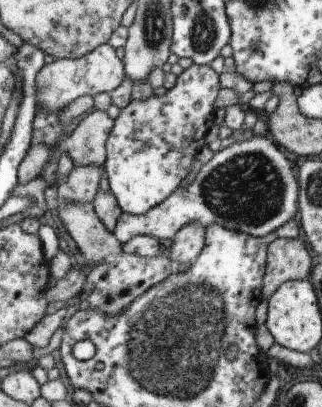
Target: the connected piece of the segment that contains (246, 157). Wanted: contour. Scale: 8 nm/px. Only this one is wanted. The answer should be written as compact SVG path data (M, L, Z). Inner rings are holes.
M251 135L247 139L240 139L227 147L221 148L205 164L191 180L186 189L180 186L170 193L161 203L154 205L146 214L128 216L122 213L117 219L113 230L113 237L121 245L138 234L149 234L157 240L170 239L175 236L183 225L201 225L203 231L211 225L219 225L223 229L231 229L237 233L247 233L251 237L261 237L270 231L281 227L287 220L297 217L298 213L298 185L295 178L296 161L277 146L268 135Z

